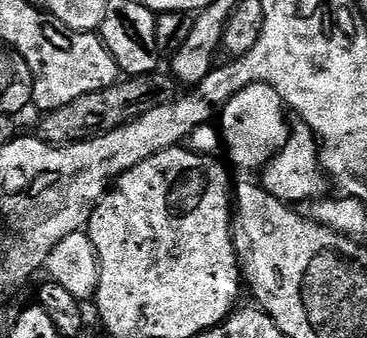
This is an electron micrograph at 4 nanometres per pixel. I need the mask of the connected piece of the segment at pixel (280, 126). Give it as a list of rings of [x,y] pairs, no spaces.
[[[249,85],[244,87],[244,91],[240,91],[233,97],[229,103],[222,108],[220,114],[220,132],[224,142],[225,152],[230,152],[229,164],[235,165],[238,169],[255,169],[261,170],[270,160],[279,153],[284,147],[287,138],[290,137],[291,128],[286,125],[287,106],[282,104],[282,97],[276,95],[276,91],[272,91],[272,87],[267,85]]]

